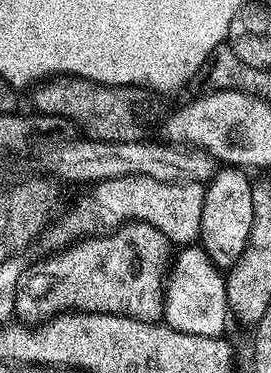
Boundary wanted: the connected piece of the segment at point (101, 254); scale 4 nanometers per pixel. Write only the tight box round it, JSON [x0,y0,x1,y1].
[16,222,174,322]

